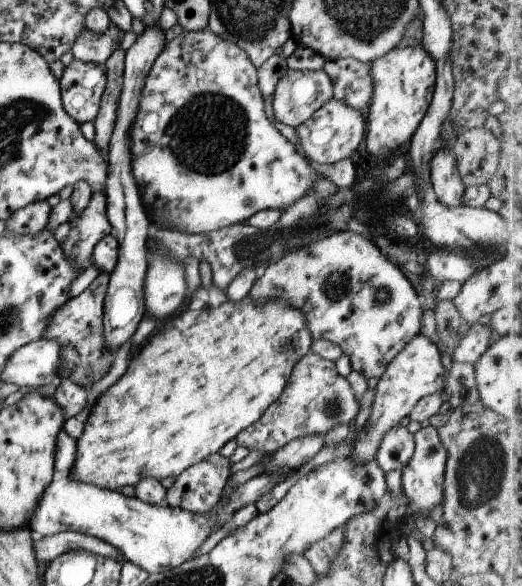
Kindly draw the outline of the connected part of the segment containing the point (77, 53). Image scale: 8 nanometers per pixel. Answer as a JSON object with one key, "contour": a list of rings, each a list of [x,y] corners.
{"contour":[[[109,23],[101,35],[84,28],[71,45],[72,59],[79,59],[81,63],[103,64],[107,56],[111,55],[113,47],[120,43],[122,35],[121,29],[113,23]]]}

